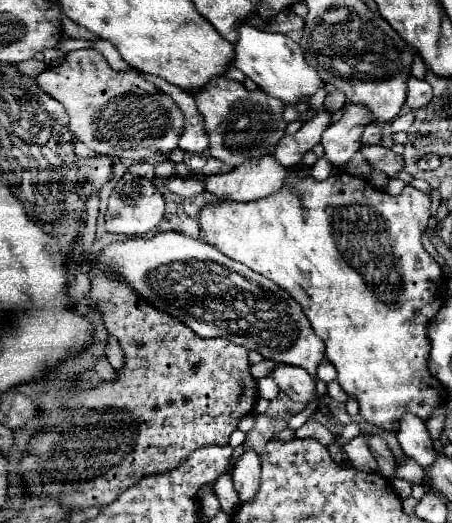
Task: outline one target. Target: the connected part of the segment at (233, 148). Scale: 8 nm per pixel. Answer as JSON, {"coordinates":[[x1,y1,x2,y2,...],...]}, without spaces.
{"coordinates":[[215,77,209,85,193,95,197,101,197,109,205,119,207,135,209,135,209,153,215,159,221,159,229,167,241,165,249,157,263,157,273,153,273,147,285,135,285,119,283,119,283,101,267,95,261,89,247,91,243,83]]}

